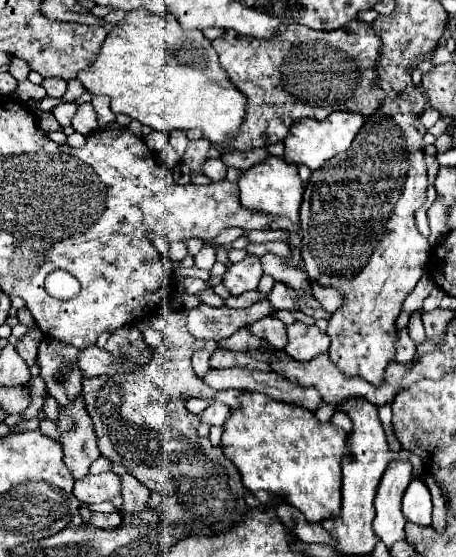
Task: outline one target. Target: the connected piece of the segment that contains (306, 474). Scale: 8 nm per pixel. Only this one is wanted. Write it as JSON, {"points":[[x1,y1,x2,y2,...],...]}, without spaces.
{"points":[[246,391,240,397,240,403,242,403,242,409,232,411,232,415,224,423,222,445,224,445,224,453,240,469,242,483,246,485,246,489,252,493,264,489,278,497,284,497,292,507,300,509,310,523,320,523,320,521,338,517,338,511,342,505,340,503,342,501,342,497,340,497,342,465,340,463,346,455,348,435,342,429,336,429,328,423,320,423,314,417,314,413,310,413,308,409,280,403,276,399,266,397,264,393]]}

